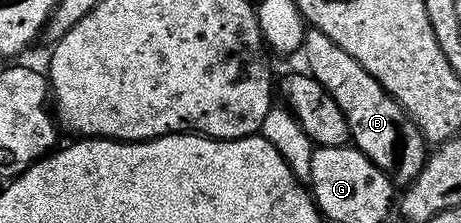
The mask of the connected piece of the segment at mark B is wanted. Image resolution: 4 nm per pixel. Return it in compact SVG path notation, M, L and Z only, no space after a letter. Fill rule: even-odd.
M311 27L305 31L300 52L304 54L307 73L319 81L340 106L348 124L351 143L380 169L392 171L393 183L397 187L411 184L427 160L428 143L408 112L356 59L318 29Z

